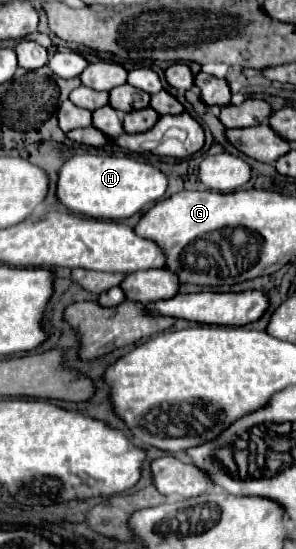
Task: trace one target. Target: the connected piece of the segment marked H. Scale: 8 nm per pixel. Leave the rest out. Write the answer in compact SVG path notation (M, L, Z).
M74 155L68 159L58 177L56 195L70 211L94 219L126 219L138 213L148 203L164 197L168 177L150 163L140 163L132 157L102 157L102 155Z

